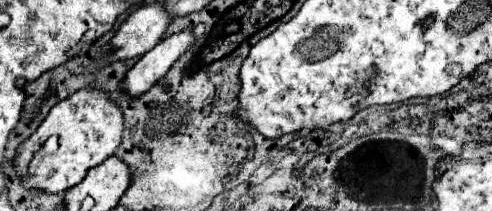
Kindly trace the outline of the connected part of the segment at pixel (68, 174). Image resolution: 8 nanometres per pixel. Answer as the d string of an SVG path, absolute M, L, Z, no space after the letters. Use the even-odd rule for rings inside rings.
M98 87L78 89L70 97L56 103L50 109L48 117L42 121L42 125L22 143L16 157L18 173L28 175L26 187L36 187L50 193L64 193L66 189L78 185L86 177L88 169L100 165L110 155L114 155L116 147L122 143L122 133L124 133L124 113L120 105L110 101L104 89ZM50 135L58 135L60 147L56 153L46 155L42 163L32 171L28 167L30 159Z

